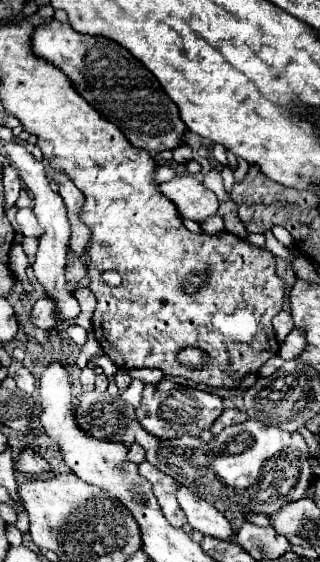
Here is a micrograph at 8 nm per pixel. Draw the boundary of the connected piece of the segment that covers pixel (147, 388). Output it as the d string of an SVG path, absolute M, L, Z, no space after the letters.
M160 380L156 384L144 384L142 392L142 404L136 410L136 418L140 420L140 426L162 440L172 440L176 436L200 436L204 430L208 430L214 420L224 412L224 400L218 394L198 390L192 386L182 386L172 380Z

